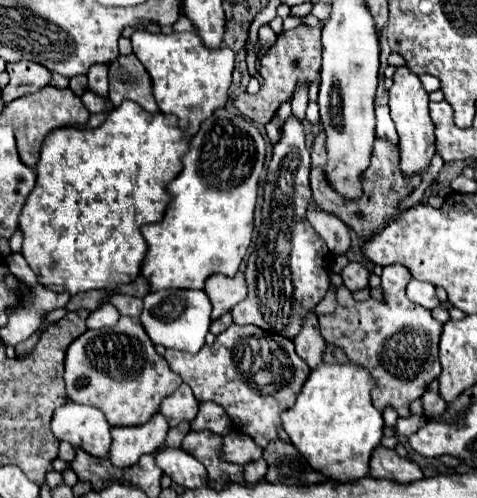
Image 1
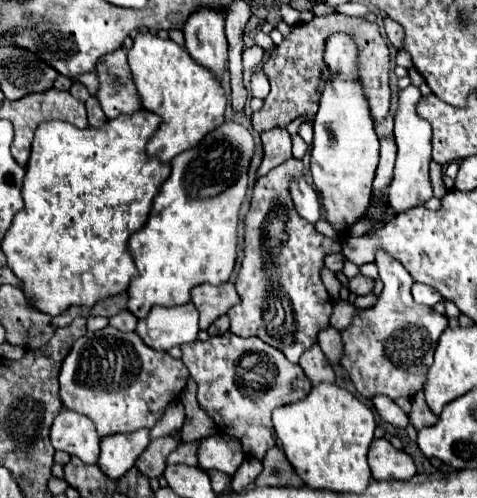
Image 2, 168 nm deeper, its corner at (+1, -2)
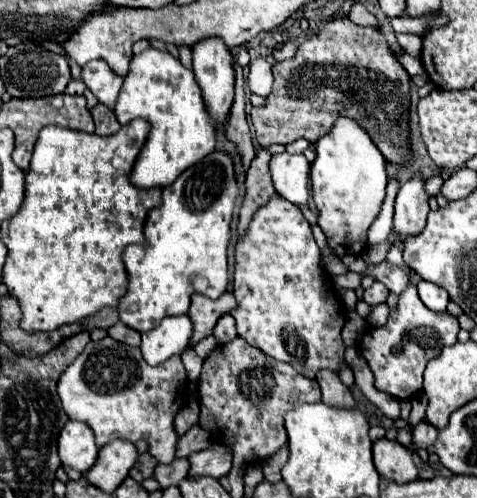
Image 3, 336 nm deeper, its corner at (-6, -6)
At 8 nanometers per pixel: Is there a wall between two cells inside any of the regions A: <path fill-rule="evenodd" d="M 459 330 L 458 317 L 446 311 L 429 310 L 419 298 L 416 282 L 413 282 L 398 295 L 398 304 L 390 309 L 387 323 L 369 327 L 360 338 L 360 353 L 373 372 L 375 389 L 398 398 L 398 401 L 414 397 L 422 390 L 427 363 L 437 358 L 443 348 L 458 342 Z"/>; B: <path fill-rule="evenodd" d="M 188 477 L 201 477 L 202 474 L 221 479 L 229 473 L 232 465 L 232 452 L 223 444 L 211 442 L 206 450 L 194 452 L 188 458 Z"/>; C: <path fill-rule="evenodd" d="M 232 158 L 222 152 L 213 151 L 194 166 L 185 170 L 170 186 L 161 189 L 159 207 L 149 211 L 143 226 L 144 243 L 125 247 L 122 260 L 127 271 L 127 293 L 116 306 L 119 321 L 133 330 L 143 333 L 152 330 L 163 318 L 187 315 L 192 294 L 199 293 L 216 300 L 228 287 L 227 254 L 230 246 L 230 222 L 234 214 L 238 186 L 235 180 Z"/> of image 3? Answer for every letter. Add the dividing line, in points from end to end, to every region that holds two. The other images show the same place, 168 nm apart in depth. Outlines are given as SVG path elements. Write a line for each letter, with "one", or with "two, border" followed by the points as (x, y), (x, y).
A: one
B: one
C: one

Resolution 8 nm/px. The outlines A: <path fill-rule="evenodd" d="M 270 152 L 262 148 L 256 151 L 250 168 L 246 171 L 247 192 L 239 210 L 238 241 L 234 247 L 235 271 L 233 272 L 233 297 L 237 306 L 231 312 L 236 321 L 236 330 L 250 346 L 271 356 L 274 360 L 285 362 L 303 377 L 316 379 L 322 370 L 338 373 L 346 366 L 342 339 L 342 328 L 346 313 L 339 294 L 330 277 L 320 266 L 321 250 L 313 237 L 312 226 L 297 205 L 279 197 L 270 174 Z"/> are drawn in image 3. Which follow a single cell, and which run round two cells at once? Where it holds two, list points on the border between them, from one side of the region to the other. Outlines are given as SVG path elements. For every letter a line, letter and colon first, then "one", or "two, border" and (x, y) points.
A: two, border (277, 196), (273, 196), (252, 216), (240, 241)

